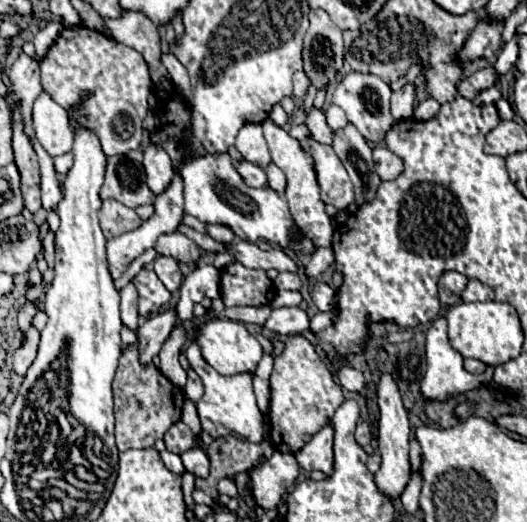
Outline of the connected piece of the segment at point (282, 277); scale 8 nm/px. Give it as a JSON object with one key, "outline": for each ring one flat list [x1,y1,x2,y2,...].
{"outline":[[287,271,279,272,278,276,273,281,276,290,299,291,302,286,302,281,296,273]]}

